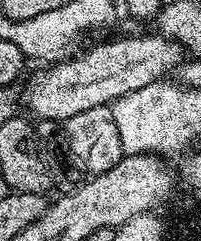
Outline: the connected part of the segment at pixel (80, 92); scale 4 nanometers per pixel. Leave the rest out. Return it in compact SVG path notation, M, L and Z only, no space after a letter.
M160 32L152 33L103 42L78 58L70 57L42 69L45 71L34 80L33 87L23 94L24 109L26 106L34 119L46 118L64 124L71 116L87 112L87 108L109 106L139 88L147 88L147 84L162 81L181 65L183 51L178 42L163 37Z

